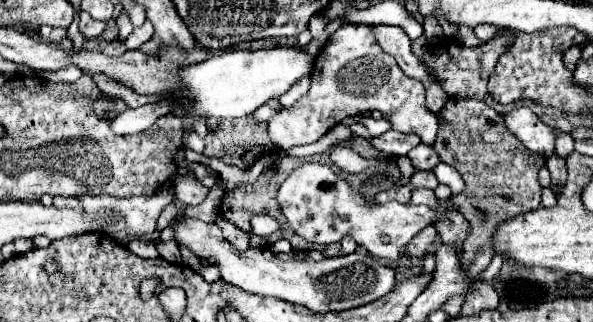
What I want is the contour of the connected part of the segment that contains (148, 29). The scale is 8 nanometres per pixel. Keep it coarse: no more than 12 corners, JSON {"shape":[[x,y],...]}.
{"shape":[[146,21],[126,39],[128,49],[138,49],[154,35],[154,27]]}

